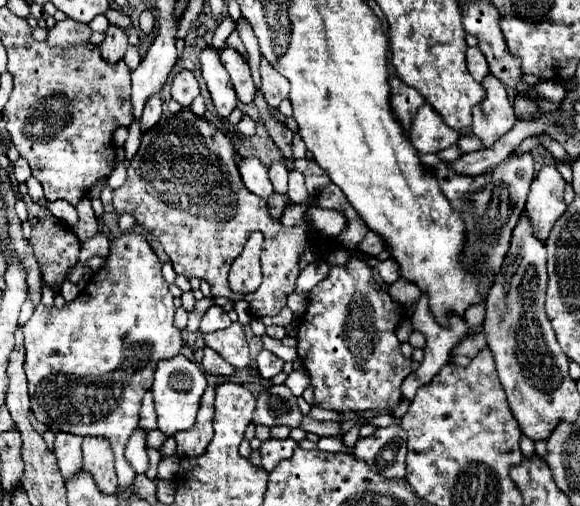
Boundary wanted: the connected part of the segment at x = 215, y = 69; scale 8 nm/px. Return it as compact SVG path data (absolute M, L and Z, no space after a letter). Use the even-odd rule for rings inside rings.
M204 46L200 50L200 66L202 78L212 94L212 102L220 116L228 116L236 106L238 98L234 96L234 86L230 84L230 76L220 62L220 50L214 46Z

